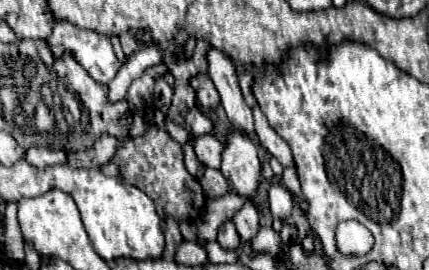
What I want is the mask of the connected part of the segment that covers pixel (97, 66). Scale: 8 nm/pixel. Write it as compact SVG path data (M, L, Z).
M67 21L55 23L55 29L47 37L47 43L55 57L71 51L75 61L101 85L107 85L121 67L109 37L79 29Z

